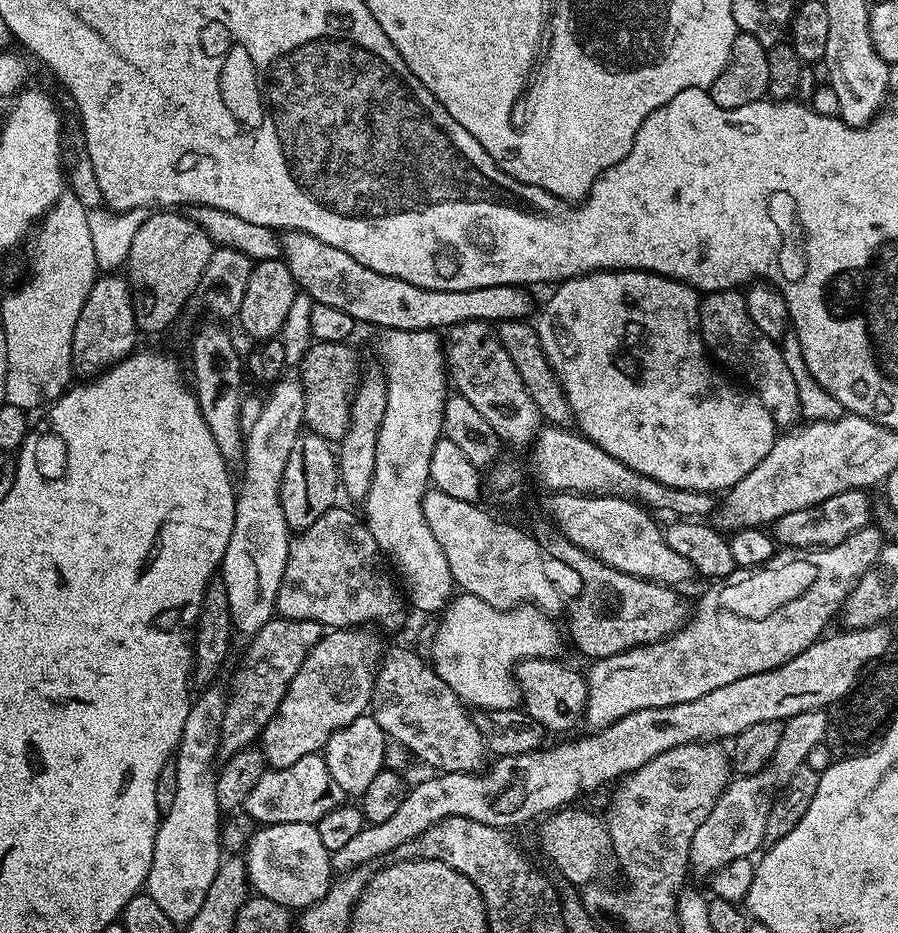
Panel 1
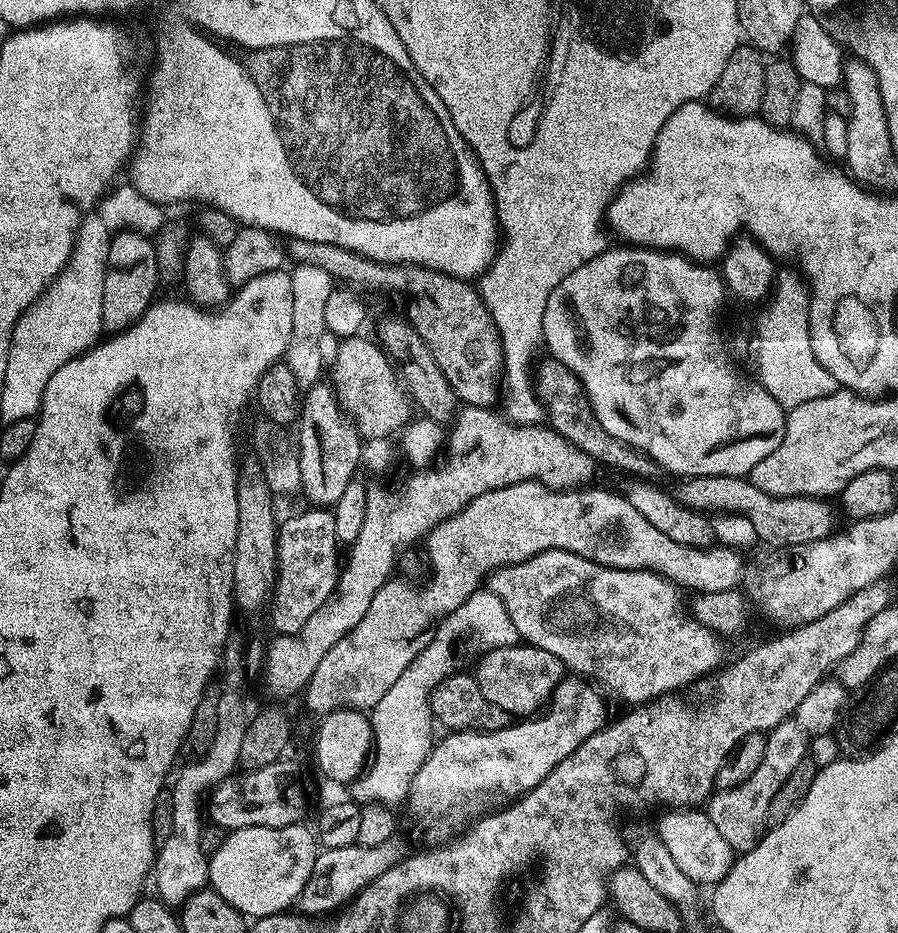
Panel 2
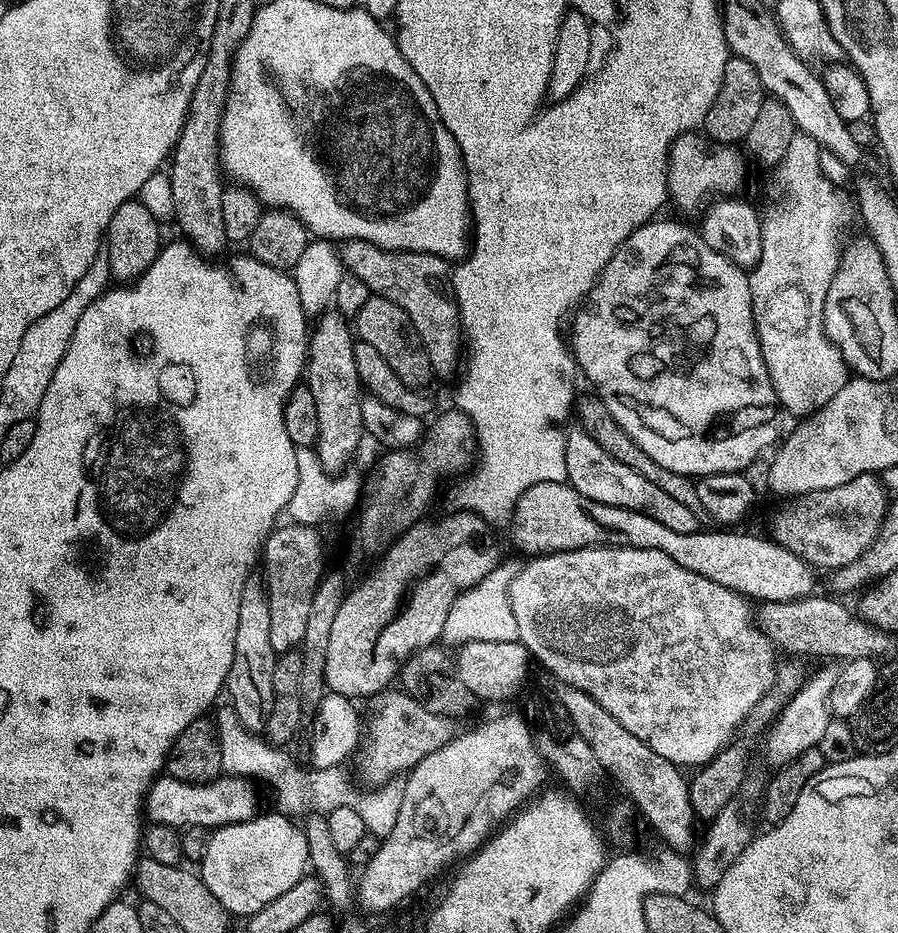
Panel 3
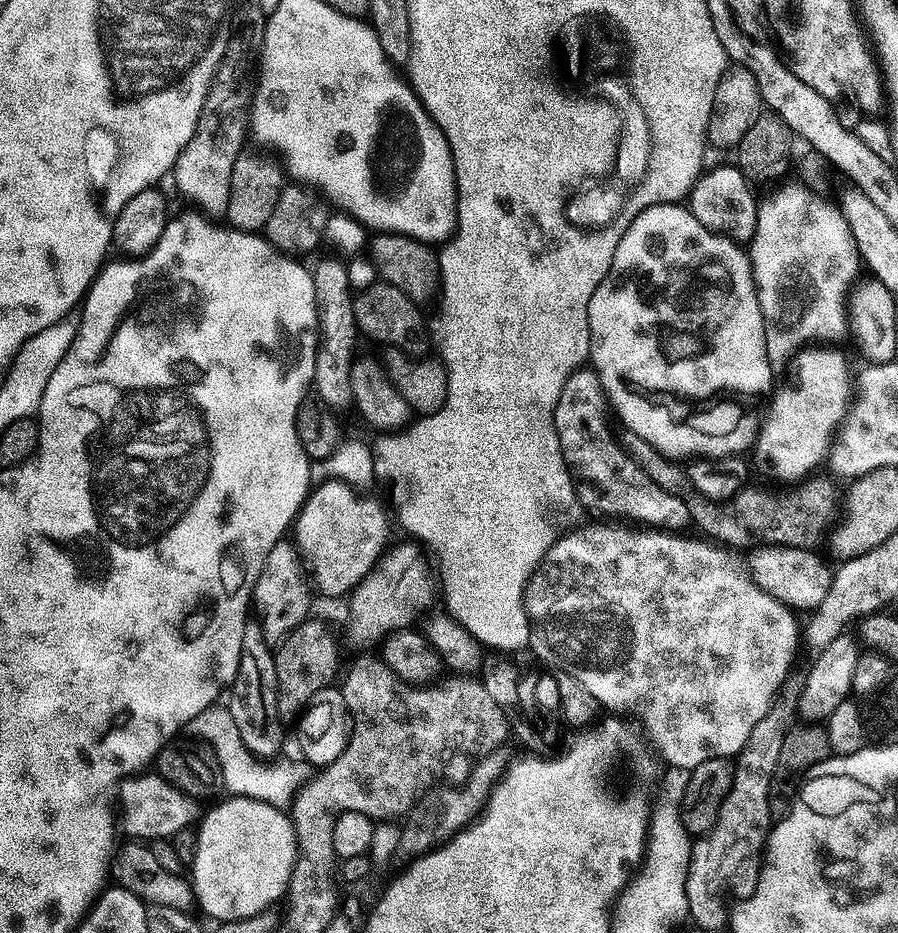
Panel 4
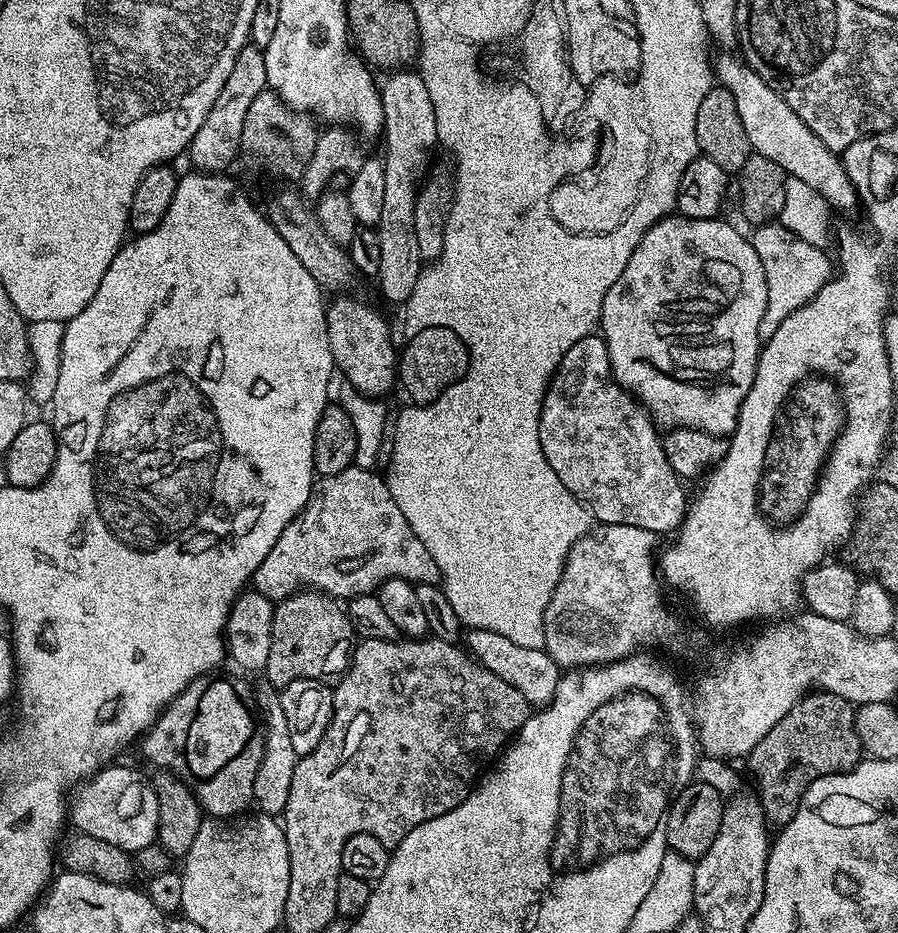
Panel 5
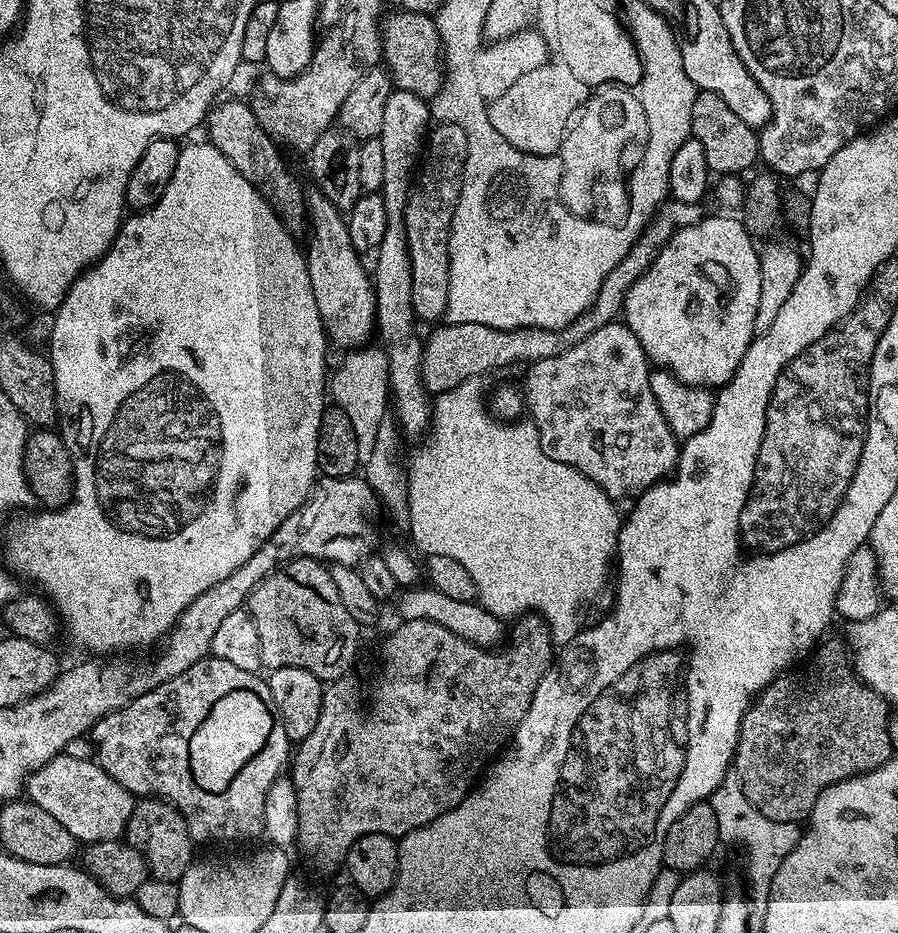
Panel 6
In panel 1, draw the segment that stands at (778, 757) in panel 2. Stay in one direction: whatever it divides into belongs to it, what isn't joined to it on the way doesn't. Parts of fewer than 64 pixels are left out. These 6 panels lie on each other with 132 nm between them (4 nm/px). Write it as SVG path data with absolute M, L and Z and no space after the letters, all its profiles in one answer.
M760 774L742 776L733 779L725 788L710 814L706 814L706 822L698 826L692 839L690 864L695 871L697 868L700 872L711 874L734 862L739 856L751 857L752 852L761 851L770 807L770 796L764 793L764 778Z

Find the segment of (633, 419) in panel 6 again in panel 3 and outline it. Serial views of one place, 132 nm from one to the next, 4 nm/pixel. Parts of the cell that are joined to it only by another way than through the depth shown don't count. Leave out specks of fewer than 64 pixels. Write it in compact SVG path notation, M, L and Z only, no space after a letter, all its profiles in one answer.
M572 426L567 429L564 445L566 446L566 474L568 475L567 483L572 485L578 494L586 494L594 502L602 502L606 506L618 506L619 508L629 508L635 512L646 514L662 526L667 526L669 530L674 530L678 534L690 534L691 532L701 531L701 517L690 506L678 502L675 498L670 498L666 490L658 490L650 478L642 478L638 470L630 470L618 458L610 458L590 434L579 426Z

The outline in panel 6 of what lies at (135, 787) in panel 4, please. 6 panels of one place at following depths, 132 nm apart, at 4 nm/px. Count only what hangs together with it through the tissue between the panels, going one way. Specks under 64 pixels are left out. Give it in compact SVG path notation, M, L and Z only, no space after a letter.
M68 755L55 756L28 777L27 799L62 822L77 842L121 839L128 831L128 823L138 803L137 797L114 782L114 778L103 772L95 759L83 760L80 756Z

